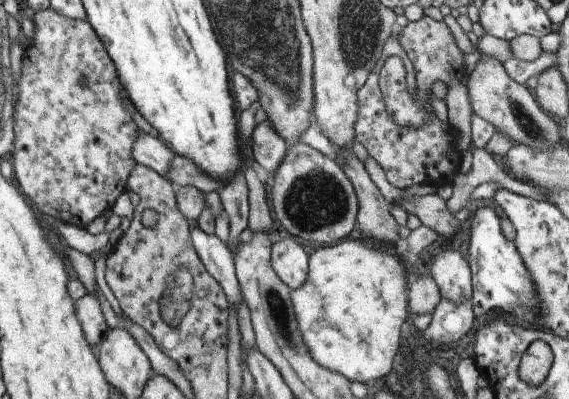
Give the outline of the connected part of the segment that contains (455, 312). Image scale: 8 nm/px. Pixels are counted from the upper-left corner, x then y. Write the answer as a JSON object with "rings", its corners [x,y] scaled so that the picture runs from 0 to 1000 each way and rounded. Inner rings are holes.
{"rings":[[[775,747],[759,787],[759,805],[747,825],[745,842],[764,860],[796,860],[814,852],[828,827],[831,830],[833,772],[830,754],[819,747],[801,762],[784,747]]]}

